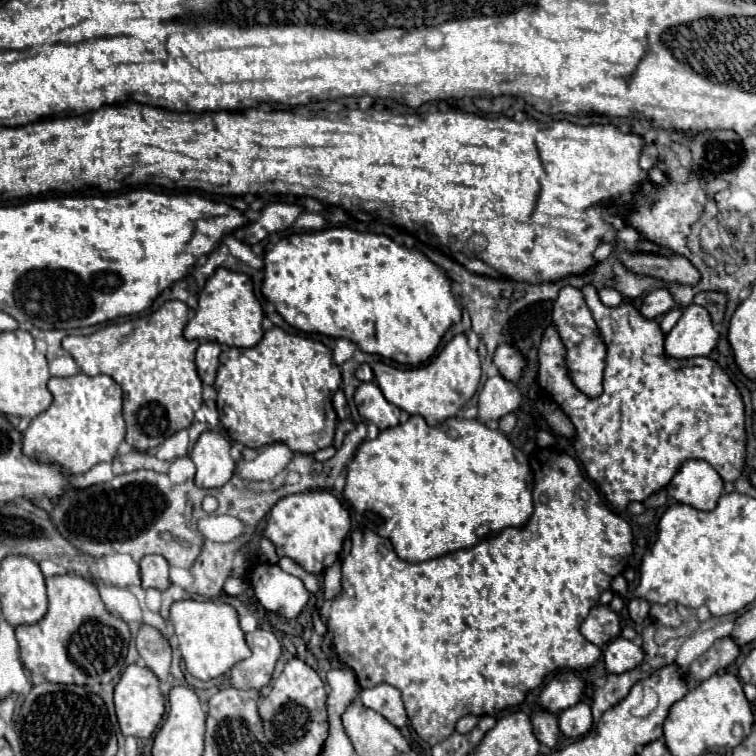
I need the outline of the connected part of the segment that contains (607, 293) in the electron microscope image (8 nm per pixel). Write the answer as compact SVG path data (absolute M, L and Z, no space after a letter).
M603 288L600 291L600 299L608 307L616 307L623 301L621 294L613 288Z

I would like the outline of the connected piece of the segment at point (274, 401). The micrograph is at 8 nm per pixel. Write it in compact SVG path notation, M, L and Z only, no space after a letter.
M271 328L265 332L263 340L253 348L229 348L219 356L219 372L213 382L217 390L217 410L219 420L227 434L249 448L261 448L271 442L283 442L293 452L313 454L321 448L333 444L337 416L331 408L331 396L341 386L341 370L331 358L331 350L317 340L289 334L281 328Z

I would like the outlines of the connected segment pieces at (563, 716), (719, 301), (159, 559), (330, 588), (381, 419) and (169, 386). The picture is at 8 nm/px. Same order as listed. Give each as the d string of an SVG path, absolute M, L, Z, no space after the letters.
M579 702L559 714L559 728L567 738L585 736L593 726L591 708L585 702Z
M699 292L699 294L695 294L693 302L703 306L709 312L713 324L719 324L723 320L725 304L727 304L725 294L721 294L721 292Z
M143 556L139 562L141 568L141 580L143 588L157 588L167 590L169 588L169 564L163 560L163 556Z
M335 562L331 568L327 568L327 572L323 576L325 600L331 600L331 596L335 596L335 592L339 592L339 584L341 584L341 564Z
M367 382L357 388L355 404L357 404L359 414L365 420L373 422L379 430L387 430L387 428L399 424L401 410L385 400L385 396L381 394L381 390L375 382Z
M169 300L157 312L143 318L103 326L91 336L63 338L63 348L75 358L83 374L107 374L123 388L123 418L127 422L125 442L135 450L153 450L175 432L189 428L195 412L203 404L203 384L195 368L195 350L199 342L183 338L187 320L189 306L181 300Z

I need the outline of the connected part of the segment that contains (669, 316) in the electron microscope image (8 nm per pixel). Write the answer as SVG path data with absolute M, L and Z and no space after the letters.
M675 308L675 310L671 310L671 312L667 312L663 318L661 318L661 332L663 334L667 334L673 326L675 326L675 322L679 320L679 316L681 316L681 310L679 308Z

